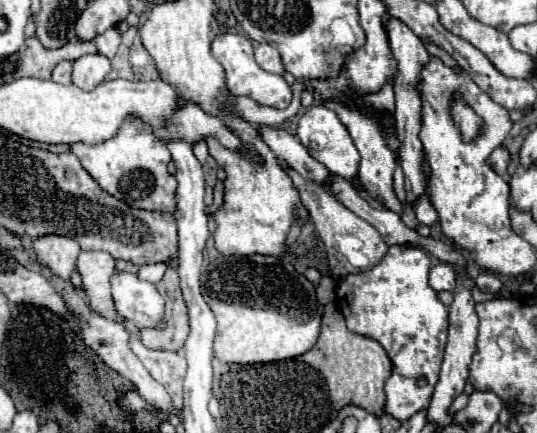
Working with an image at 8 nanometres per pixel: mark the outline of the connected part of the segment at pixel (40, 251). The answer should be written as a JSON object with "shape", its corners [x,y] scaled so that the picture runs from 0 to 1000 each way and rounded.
{"shape":[[[82,545],[63,554],[63,587],[78,614],[86,614],[101,637],[130,647],[130,633],[142,619],[142,596],[149,568],[134,550],[119,545]]]}

